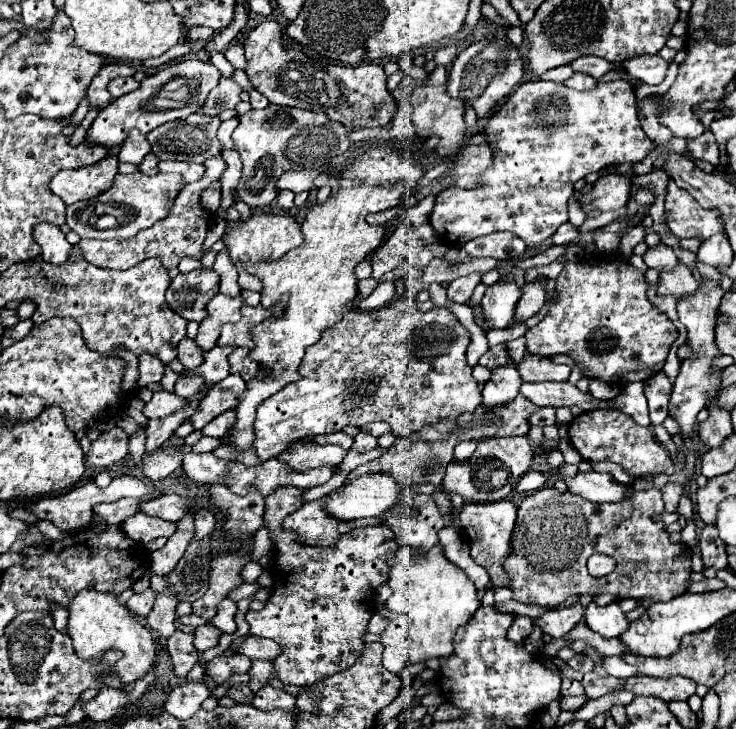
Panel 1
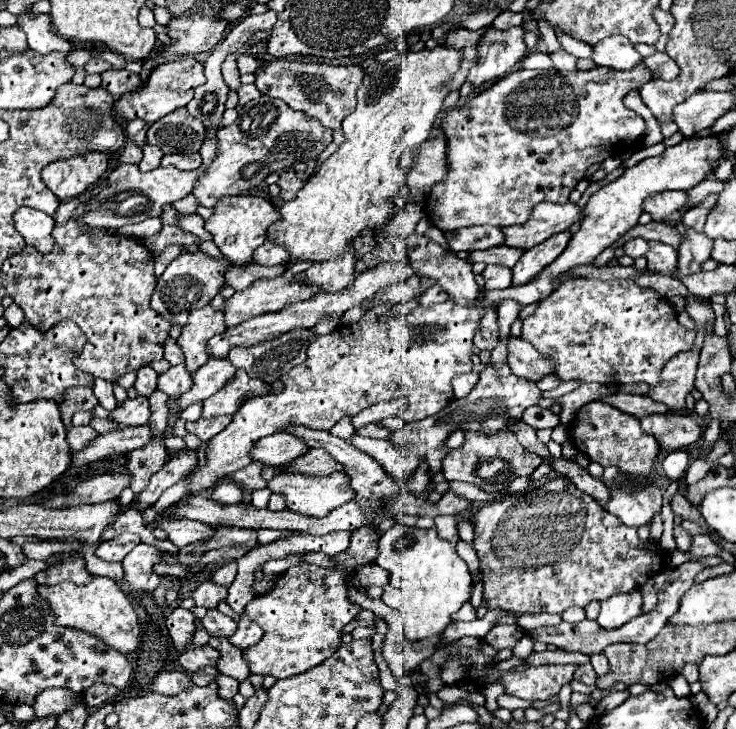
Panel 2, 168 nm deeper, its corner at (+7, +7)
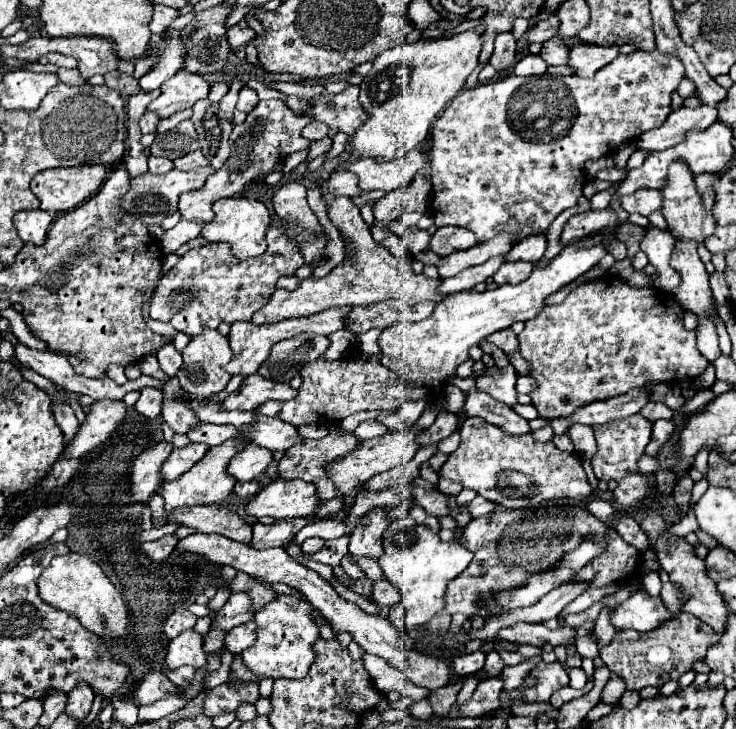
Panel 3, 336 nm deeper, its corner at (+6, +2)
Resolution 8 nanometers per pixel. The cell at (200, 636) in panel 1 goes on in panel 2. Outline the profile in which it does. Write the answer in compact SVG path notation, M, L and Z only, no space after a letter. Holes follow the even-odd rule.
M210 637L208 645L212 645L220 653L220 659L217 664L220 674L234 677L236 681L246 681L250 677L250 667L242 657L240 647L232 645L224 637Z

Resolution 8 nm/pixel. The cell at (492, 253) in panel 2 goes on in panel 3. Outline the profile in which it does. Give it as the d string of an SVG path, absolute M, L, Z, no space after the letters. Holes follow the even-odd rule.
M543 234L541 236L529 236L529 238L517 242L513 246L513 250L509 250L505 254L505 260L507 262L531 262L531 264L537 264L541 260L545 248L547 248L547 240L545 240Z

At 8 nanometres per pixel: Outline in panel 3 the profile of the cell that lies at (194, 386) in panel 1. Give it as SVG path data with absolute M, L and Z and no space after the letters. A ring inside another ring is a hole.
M169 378L163 386L163 404L161 404L161 418L167 422L177 434L187 434L191 424L197 424L197 416L189 406L189 394L185 394L177 382L177 378Z

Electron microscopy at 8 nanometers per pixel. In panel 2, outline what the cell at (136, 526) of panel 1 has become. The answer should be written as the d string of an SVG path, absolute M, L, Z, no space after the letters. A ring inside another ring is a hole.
M180 519L180 521L156 521L152 523L152 527L160 527L168 533L168 539L178 547L186 547L190 543L196 541L208 541L214 537L214 529L204 525L204 523L196 523L190 519Z

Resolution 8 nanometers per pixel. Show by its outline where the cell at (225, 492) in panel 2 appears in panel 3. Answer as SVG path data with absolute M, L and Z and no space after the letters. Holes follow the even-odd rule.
M237 482L233 488L233 494L237 498L251 498L257 492L259 492L259 484L255 484L255 482Z

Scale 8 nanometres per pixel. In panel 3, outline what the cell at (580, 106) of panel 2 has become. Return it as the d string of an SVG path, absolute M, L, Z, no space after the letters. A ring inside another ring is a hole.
M637 50L613 60L593 78L575 78L561 74L515 76L509 74L497 82L481 84L459 92L449 108L433 126L431 140L431 184L433 184L433 220L435 226L463 226L477 234L479 242L499 232L527 236L533 226L545 232L547 226L567 208L575 206L583 194L585 162L611 154L611 146L635 142L643 132L659 128L671 112L671 94L685 76L683 64L675 56ZM489 138L499 138L491 148Z

